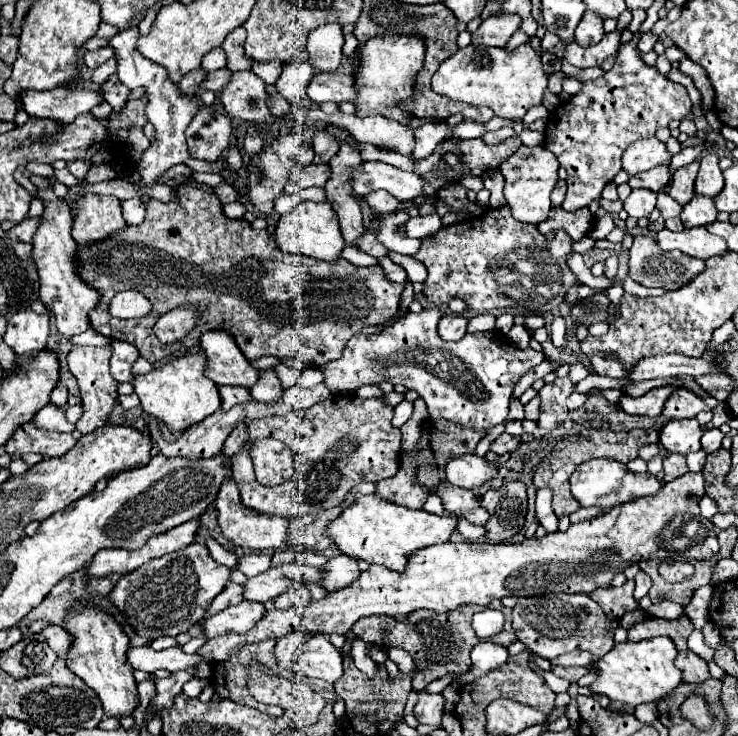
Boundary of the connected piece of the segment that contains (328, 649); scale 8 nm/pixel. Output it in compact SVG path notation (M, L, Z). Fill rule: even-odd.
M315 634L307 640L295 658L293 670L307 678L321 678L333 684L339 676L343 676L343 658L341 652L325 636Z

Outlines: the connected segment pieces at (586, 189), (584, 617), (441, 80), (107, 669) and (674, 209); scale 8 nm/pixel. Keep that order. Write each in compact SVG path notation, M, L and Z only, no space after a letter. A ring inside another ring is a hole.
M637 40L623 44L615 66L605 72L597 80L589 80L583 88L565 104L557 106L557 110L547 120L545 130L545 148L551 150L559 164L567 170L567 196L561 204L563 210L579 210L589 206L593 200L601 198L605 184L613 180L613 176L621 170L621 154L623 150L635 142L637 138L649 138L657 128L667 128L671 120L683 120L691 112L691 100L687 90L681 84L669 82L657 68L647 66L637 52Z
M547 592L533 598L517 598L513 608L513 630L527 650L541 658L557 658L565 652L589 650L595 658L607 654L613 648L613 630L619 622L605 616L601 606L587 594L563 594Z
M525 42L513 50L465 46L447 58L435 76L431 88L451 100L459 100L471 106L487 106L499 118L523 118L531 106L541 104L547 88L547 74L543 72L539 54Z
M73 604L65 614L63 628L73 636L73 644L65 660L67 668L71 668L73 674L77 674L89 688L99 694L103 710L109 716L119 718L131 714L137 704L137 682L133 678L133 668L125 658L129 638L123 628L115 622L113 616L93 604Z
M659 192L657 194L657 210L661 212L663 218L675 218L681 214L683 206L679 202L675 202L667 192Z

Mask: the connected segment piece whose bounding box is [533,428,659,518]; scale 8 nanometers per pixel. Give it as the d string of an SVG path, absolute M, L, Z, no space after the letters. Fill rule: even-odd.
M583 428L581 434L577 436L569 436L563 438L561 442L555 444L553 452L541 462L541 466L535 472L533 482L537 482L537 486L551 486L553 488L553 512L557 518L569 516L579 508L579 502L575 502L575 498L571 498L569 492L569 478L575 472L575 468L591 458L611 458L617 462L627 464L629 460L637 458L637 450L645 444L657 444L659 436L653 430L629 430L629 432L611 432L611 430L593 430L593 428Z

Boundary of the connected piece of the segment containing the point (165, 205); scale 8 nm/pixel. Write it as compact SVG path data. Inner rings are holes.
M179 184L175 188L175 200L171 202L161 202L161 200L149 200L145 202L145 220L139 224L139 226L125 226L119 234L113 234L111 238L103 238L103 242L95 242L91 246L79 246L79 254L77 254L77 274L79 278L83 278L83 282L87 282L87 286L99 290L99 306L95 306L95 310L91 310L91 328L111 340L123 340L123 342L129 342L133 346L137 346L141 358L149 360L151 364L157 362L157 360L163 360L171 354L179 354L179 352L201 352L199 344L197 344L197 338L199 338L199 332L207 332L207 330L227 330L233 334L237 346L241 348L241 352L245 354L247 360L257 360L261 356L267 356L267 354L273 354L273 356L291 356L291 358L297 358L301 362L305 362L307 366L323 366L331 360L337 360L341 358L343 350L345 350L345 344L349 342L349 338L353 334L357 334L359 330L367 328L367 326L379 326L379 324L385 324L389 322L397 310L399 310L399 300L401 300L401 292L403 292L403 284L395 284L395 282L389 282L383 274L383 270L379 266L371 266L371 268L357 268L353 264L349 264L347 260L339 258L339 260L333 260L333 262L323 262L323 260L315 260L315 258L307 258L307 256L295 256L295 254L283 254L273 236L267 234L267 230L255 230L251 228L249 222L245 220L229 220L225 218L223 214L223 206L221 202L217 200L215 194L207 192L207 190L201 190L201 188L195 188L195 186L187 186L187 184ZM121 290L137 290L141 292L143 296L147 296L151 300L151 312L139 320L119 320L119 318L113 318L109 314L109 304L111 304L111 292L121 292ZM181 304L193 304L197 308L203 308L201 310L201 318L195 326L195 330L191 330L191 334L187 338L183 338L183 342L177 342L173 346L163 346L155 334L153 334L153 326L155 322L169 310L181 306Z

